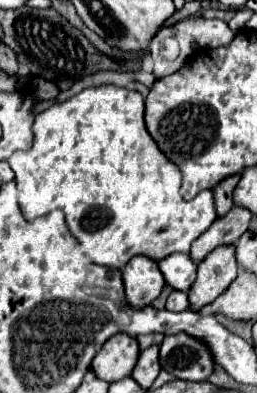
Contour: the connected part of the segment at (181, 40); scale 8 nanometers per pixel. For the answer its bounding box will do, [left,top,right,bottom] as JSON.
[149,18,235,78]

